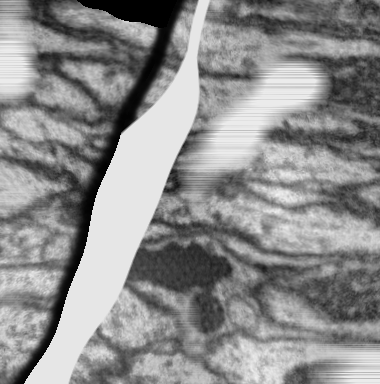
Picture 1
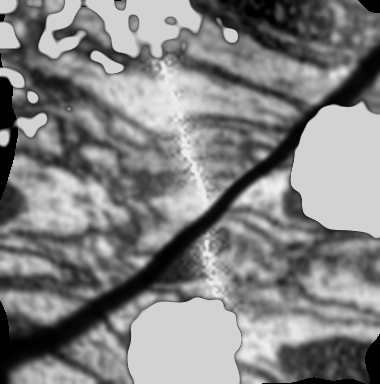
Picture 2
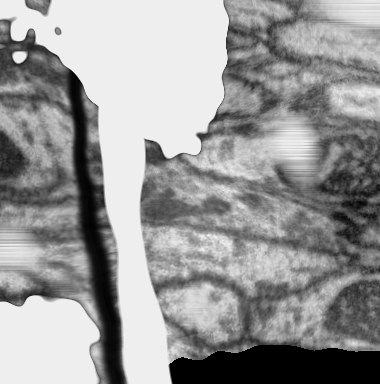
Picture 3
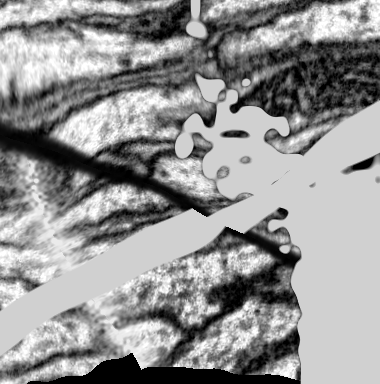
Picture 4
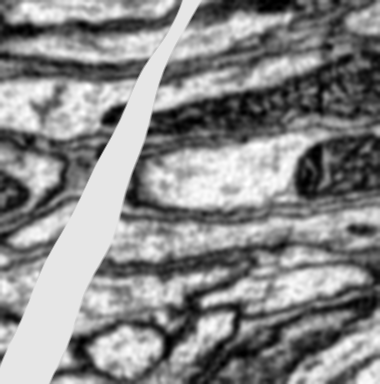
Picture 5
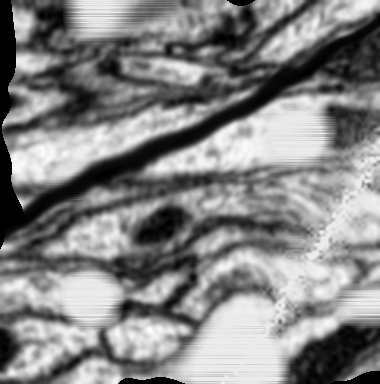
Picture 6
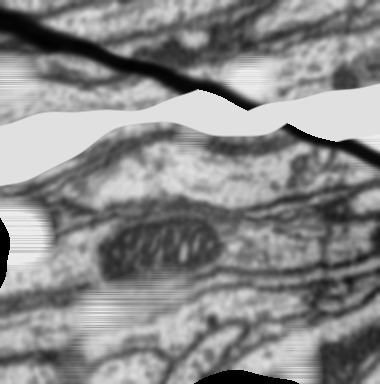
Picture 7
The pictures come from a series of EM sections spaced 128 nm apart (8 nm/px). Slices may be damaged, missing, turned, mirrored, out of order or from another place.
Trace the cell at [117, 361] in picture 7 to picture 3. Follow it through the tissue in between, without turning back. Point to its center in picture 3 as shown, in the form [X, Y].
[217, 317]

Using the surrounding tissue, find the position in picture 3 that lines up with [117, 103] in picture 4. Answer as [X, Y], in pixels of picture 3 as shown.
[248, 82]

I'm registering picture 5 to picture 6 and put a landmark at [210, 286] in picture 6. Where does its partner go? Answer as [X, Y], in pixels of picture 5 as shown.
[173, 317]

